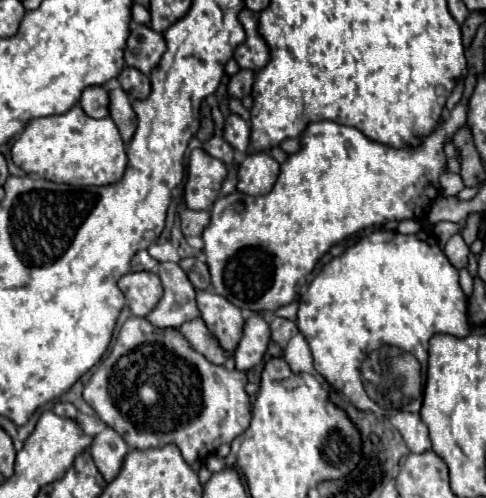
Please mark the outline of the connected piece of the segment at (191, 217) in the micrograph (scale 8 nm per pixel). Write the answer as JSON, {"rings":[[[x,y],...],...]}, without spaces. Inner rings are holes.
{"rings":[[[184,210],[180,214],[180,224],[182,224],[182,234],[184,236],[198,236],[202,230],[208,226],[210,214],[208,212],[194,212],[194,210]]]}

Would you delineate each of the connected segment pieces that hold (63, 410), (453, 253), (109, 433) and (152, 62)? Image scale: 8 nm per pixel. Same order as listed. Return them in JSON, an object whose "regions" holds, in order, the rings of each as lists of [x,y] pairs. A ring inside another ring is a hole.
{"regions":[[[[58,402],[56,406],[54,406],[54,412],[58,414],[58,416],[68,416],[68,418],[72,418],[72,420],[76,420],[76,416],[78,416],[78,410],[70,404],[70,402]]],[[[454,234],[446,246],[444,246],[444,256],[450,260],[450,264],[460,270],[460,268],[466,268],[468,266],[468,252],[470,248],[464,244],[462,236],[460,234]]],[[[106,428],[104,432],[96,434],[90,444],[90,456],[106,482],[112,482],[118,476],[126,454],[128,454],[126,442],[112,428]]],[[[140,24],[134,26],[128,36],[124,60],[128,66],[144,74],[150,74],[152,68],[160,62],[164,52],[166,52],[164,36],[160,32],[154,32],[150,26]]]]}

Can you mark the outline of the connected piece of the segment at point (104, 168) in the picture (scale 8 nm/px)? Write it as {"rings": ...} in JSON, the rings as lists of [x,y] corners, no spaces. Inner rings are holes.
{"rings":[[[76,104],[66,114],[34,118],[26,124],[22,134],[12,144],[12,162],[26,174],[72,184],[72,186],[106,186],[124,176],[126,152],[116,124],[110,118],[90,118]]]}

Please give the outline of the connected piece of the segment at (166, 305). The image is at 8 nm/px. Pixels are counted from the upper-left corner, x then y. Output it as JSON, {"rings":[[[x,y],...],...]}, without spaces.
{"rings":[[[166,262],[158,266],[158,276],[164,286],[164,296],[158,306],[146,316],[146,320],[156,328],[180,328],[184,322],[200,316],[196,308],[196,290],[188,284],[188,276],[180,272],[180,266]]]}

